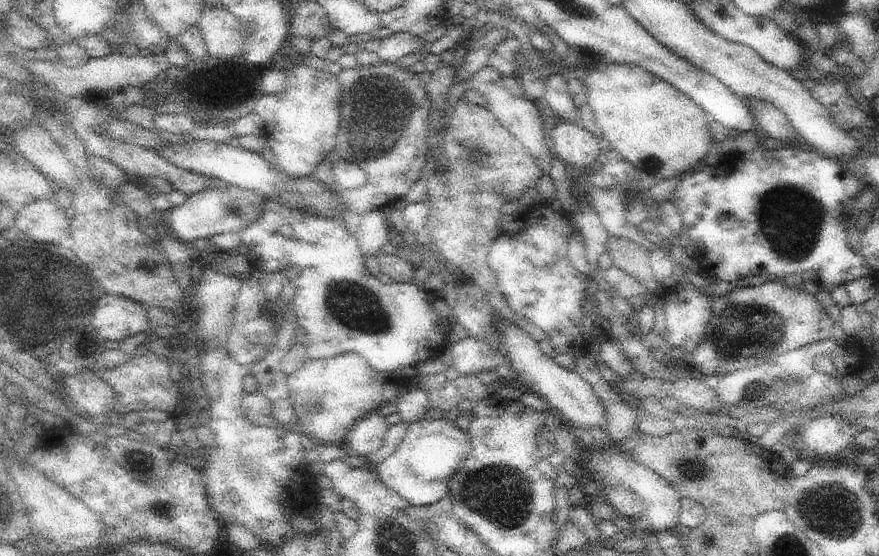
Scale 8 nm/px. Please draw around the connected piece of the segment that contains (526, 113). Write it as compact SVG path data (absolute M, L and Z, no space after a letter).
M486 65L481 71L478 71L472 78L464 82L469 90L476 90L483 94L486 99L487 107L500 121L500 124L509 130L522 144L528 149L528 152L535 160L536 166L539 166L542 175L550 174L552 168L552 158L555 157L552 151L550 141L547 140L546 132L543 128L543 118L535 105L535 102L526 97L516 98L502 82L502 74L492 65Z

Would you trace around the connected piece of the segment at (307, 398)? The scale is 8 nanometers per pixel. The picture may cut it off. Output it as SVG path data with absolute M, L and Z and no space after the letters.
M349 352L327 359L308 359L306 364L287 375L289 397L297 414L302 435L321 444L342 446L347 434L362 418L386 406L382 390L388 380L358 353Z

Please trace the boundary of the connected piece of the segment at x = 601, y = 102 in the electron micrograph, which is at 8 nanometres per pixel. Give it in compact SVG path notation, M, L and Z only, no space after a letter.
M597 59L594 68L581 78L585 80L585 89L589 96L587 103L592 107L604 138L611 142L612 146L637 170L644 191L647 192L666 178L688 173L690 168L701 164L700 160L711 149L717 148L710 133L710 117L704 108L696 104L687 94L642 67L628 63L606 64L600 61Z

